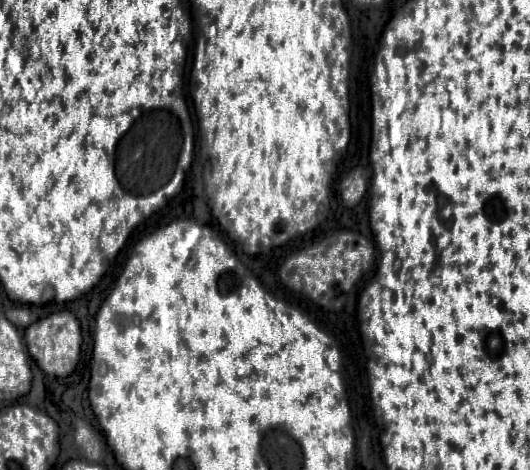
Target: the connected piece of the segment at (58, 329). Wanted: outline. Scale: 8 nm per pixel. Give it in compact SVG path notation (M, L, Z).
M70 311L52 313L46 319L40 319L32 323L24 334L24 342L32 359L38 363L38 367L54 377L68 377L78 363L80 357L80 345L82 345L82 333L78 319Z

